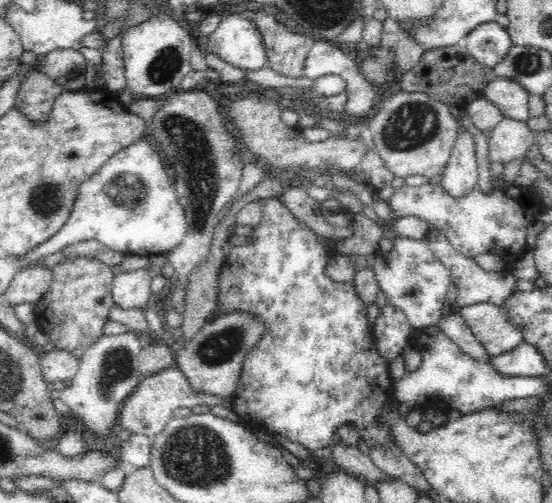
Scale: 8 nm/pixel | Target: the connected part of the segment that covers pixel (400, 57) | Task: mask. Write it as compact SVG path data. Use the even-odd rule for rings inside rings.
M389 16L383 22L383 30L381 43L394 52L396 69L403 72L412 69L425 52L420 44Z

